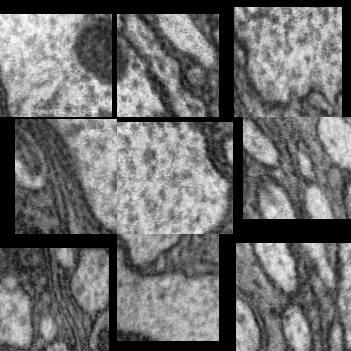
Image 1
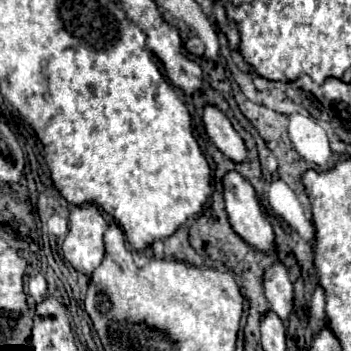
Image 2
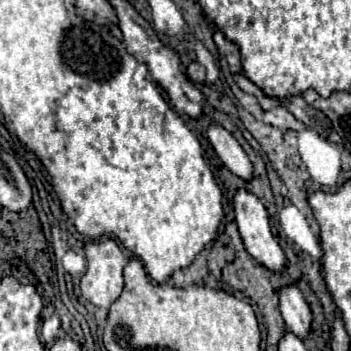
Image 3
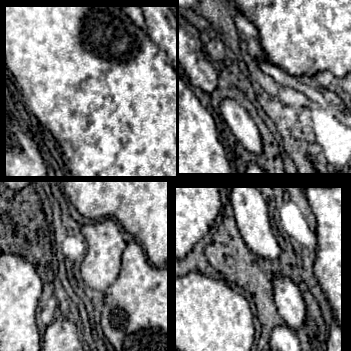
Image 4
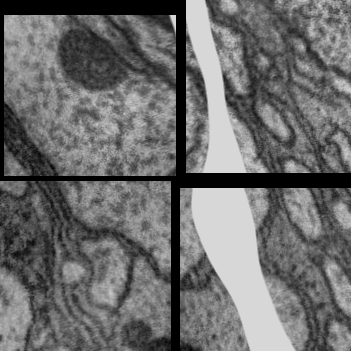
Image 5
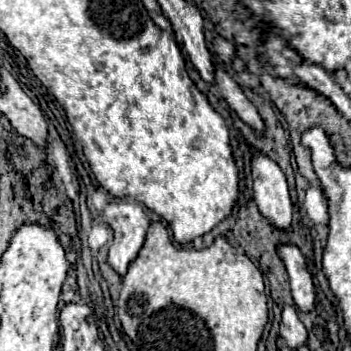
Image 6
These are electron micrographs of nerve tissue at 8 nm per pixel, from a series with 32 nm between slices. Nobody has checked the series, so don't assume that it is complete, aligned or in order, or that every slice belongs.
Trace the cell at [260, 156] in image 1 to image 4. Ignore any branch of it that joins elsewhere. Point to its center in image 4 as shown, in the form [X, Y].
[246, 130]

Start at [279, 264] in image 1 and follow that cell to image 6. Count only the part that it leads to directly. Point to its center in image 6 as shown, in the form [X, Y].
[273, 197]

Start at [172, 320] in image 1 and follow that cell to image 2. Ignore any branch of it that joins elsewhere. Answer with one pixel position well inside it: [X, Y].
[170, 326]

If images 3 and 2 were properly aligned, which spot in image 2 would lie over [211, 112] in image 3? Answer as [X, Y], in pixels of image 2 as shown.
[206, 88]

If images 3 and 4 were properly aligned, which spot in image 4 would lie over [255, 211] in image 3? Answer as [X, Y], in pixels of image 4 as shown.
[255, 206]

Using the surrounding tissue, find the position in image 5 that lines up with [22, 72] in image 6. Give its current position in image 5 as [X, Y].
[14, 135]

